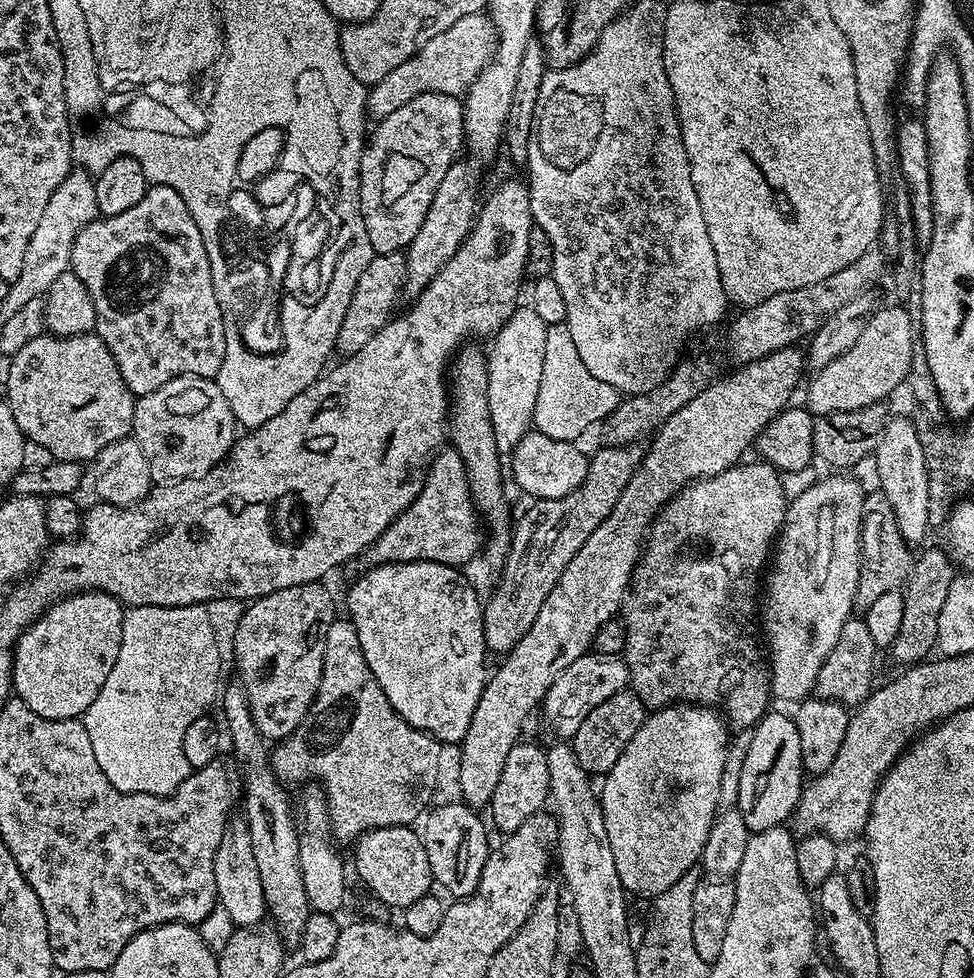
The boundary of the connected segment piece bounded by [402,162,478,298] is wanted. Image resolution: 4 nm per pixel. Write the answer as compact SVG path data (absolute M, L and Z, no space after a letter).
M457 162L450 166L450 170L446 170L446 178L438 182L438 190L434 190L434 202L430 202L430 210L426 210L426 222L422 222L418 234L414 234L414 238L408 243L408 270L404 273L402 285L405 297L419 296L421 290L439 274L442 266L450 258L454 258L454 254L468 237L478 211L476 172L471 168L473 165L468 164Z

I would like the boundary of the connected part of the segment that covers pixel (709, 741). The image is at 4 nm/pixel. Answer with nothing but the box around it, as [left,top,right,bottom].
[598,702,729,897]

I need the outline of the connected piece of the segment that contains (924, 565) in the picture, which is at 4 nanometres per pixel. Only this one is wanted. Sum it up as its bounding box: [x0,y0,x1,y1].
[890,547,958,666]

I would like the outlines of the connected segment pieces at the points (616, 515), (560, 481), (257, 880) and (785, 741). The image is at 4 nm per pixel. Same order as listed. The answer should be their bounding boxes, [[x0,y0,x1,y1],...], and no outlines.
[[458,347,806,809],[510,430,589,500],[214,818,265,928],[735,710,806,833]]

